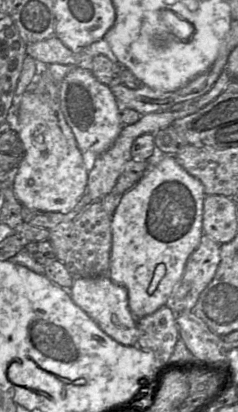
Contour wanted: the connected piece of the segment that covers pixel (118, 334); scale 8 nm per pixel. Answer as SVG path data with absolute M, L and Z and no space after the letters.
M107 275L80 278L74 277L68 290L73 302L80 307L112 339L125 346L136 346L138 341L138 319L129 309L127 290L114 283Z

